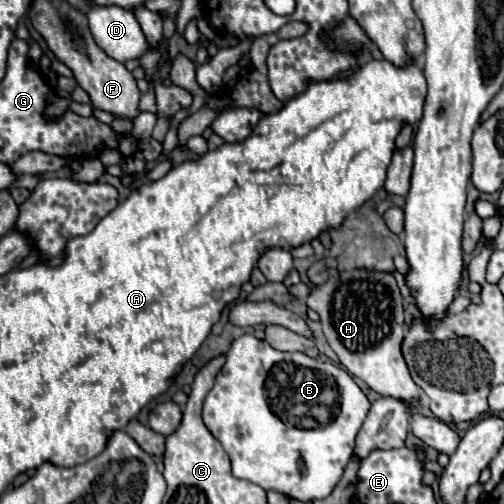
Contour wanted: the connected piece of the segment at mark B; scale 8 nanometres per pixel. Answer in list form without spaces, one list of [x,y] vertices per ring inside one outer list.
[[[244,334],[226,352],[226,362],[204,400],[204,424],[230,456],[236,478],[250,480],[264,490],[276,490],[288,498],[310,502],[326,498],[342,478],[368,408],[368,398],[344,368],[314,360],[302,352],[274,350],[266,340]]]

